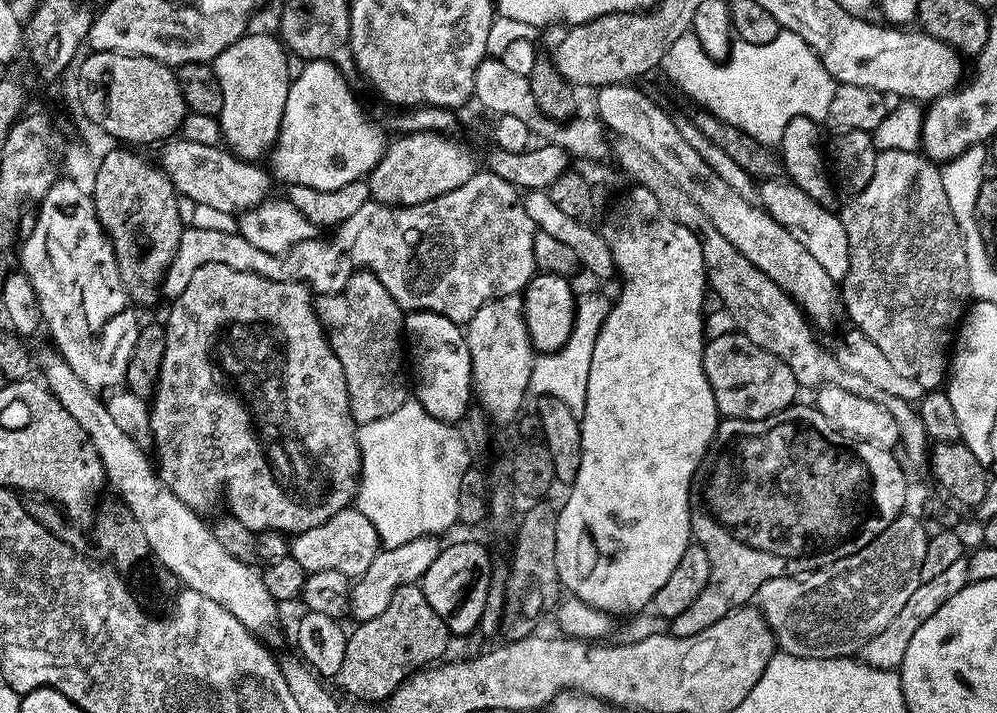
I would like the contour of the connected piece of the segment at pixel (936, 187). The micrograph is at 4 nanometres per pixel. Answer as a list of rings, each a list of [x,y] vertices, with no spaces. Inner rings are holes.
[[[907,148],[906,150],[877,151],[874,178],[870,178],[870,186],[866,190],[855,193],[852,200],[844,209],[839,209],[838,215],[842,226],[846,230],[846,238],[850,246],[850,270],[842,282],[842,308],[853,320],[855,331],[861,332],[886,358],[894,365],[894,370],[902,374],[902,378],[910,378],[918,382],[926,390],[936,390],[945,383],[946,373],[950,368],[950,349],[954,344],[954,337],[958,332],[958,325],[966,315],[970,304],[968,291],[968,275],[966,274],[966,250],[962,242],[962,234],[958,230],[958,222],[954,222],[954,214],[950,210],[950,198],[946,198],[946,186],[942,186],[941,169],[933,161],[919,151]]]

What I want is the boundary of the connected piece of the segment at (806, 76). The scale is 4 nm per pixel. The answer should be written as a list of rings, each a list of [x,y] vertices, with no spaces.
[[[689,30],[682,34],[682,38],[674,41],[674,46],[670,46],[670,50],[666,50],[662,72],[665,72],[694,103],[700,104],[696,106],[711,112],[713,116],[724,120],[730,126],[750,134],[750,138],[769,146],[779,145],[784,127],[788,125],[790,118],[805,116],[817,122],[827,121],[830,98],[834,98],[837,86],[826,66],[822,66],[815,54],[806,50],[803,43],[798,42],[794,32],[784,32],[778,38],[774,38],[774,42],[765,44],[736,40],[731,45],[727,59],[717,62],[707,56],[694,32]]]

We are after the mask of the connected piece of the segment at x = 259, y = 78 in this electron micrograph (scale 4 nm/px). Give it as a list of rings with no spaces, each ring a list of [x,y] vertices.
[[[264,32],[242,36],[226,46],[214,62],[222,86],[222,110],[218,119],[223,143],[233,156],[249,162],[263,161],[263,156],[265,159],[271,153],[286,110],[290,56],[283,43],[272,36]]]

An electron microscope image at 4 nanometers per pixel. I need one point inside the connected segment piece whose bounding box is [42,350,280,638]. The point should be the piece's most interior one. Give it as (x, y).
(180, 539)

